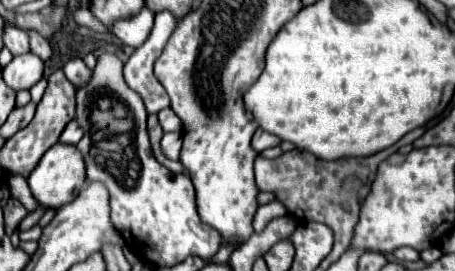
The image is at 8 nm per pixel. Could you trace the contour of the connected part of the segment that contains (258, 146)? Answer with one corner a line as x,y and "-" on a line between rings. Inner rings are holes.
258,129
258,131
254,133
254,137
252,137
252,147
254,147
254,151
258,151
258,153
262,153
262,151
268,149
268,147
276,147
276,145
280,145
280,143
282,143
280,137
276,137
276,135
272,135
272,133
266,133
266,131
262,131
262,129

